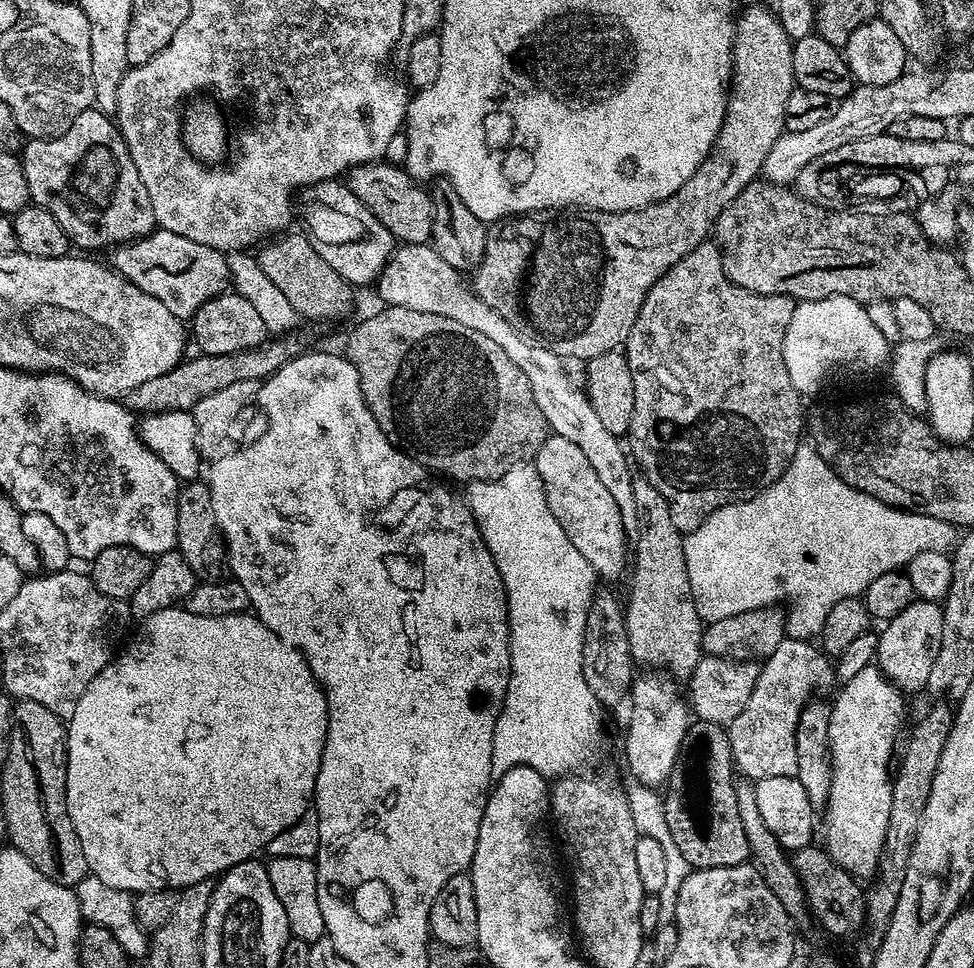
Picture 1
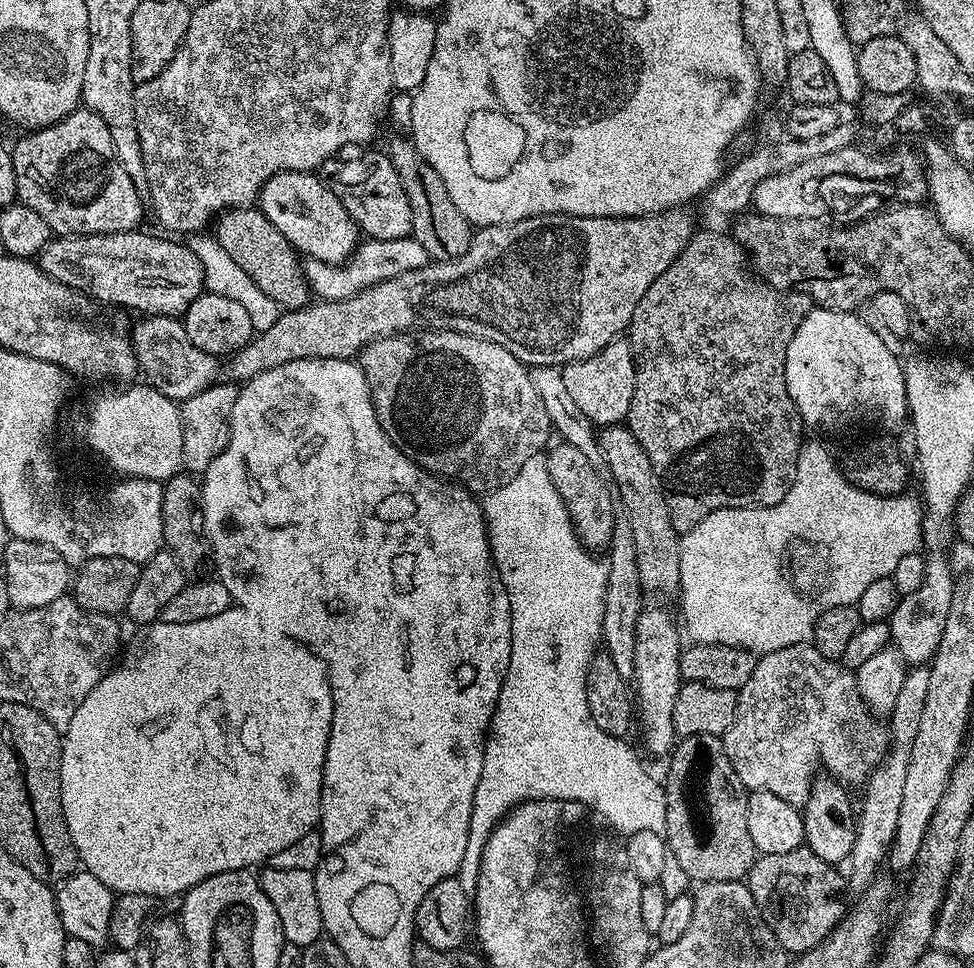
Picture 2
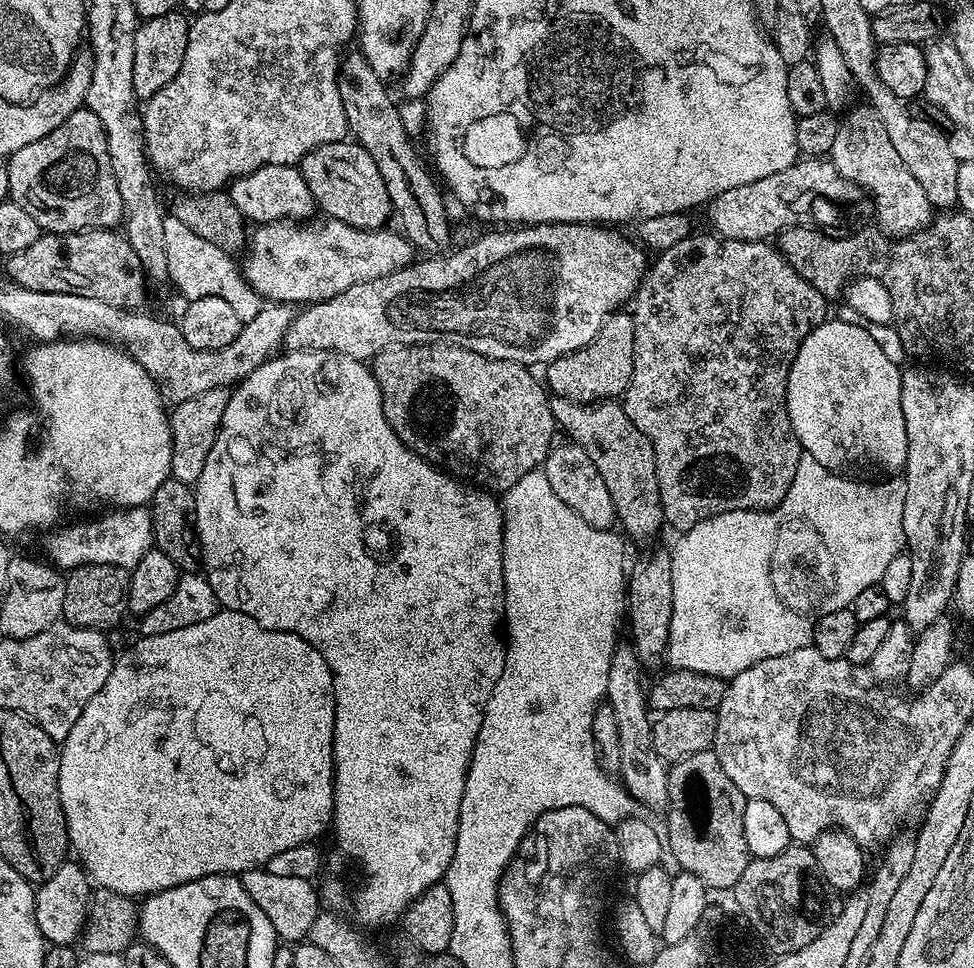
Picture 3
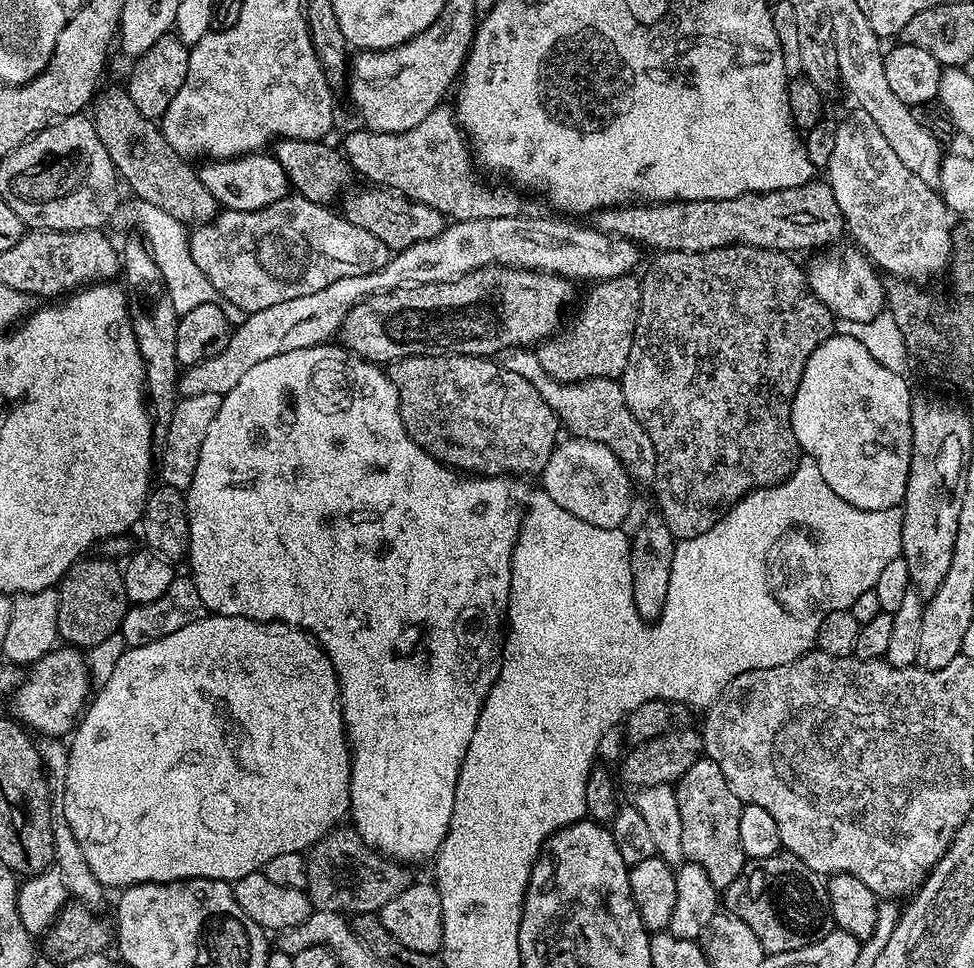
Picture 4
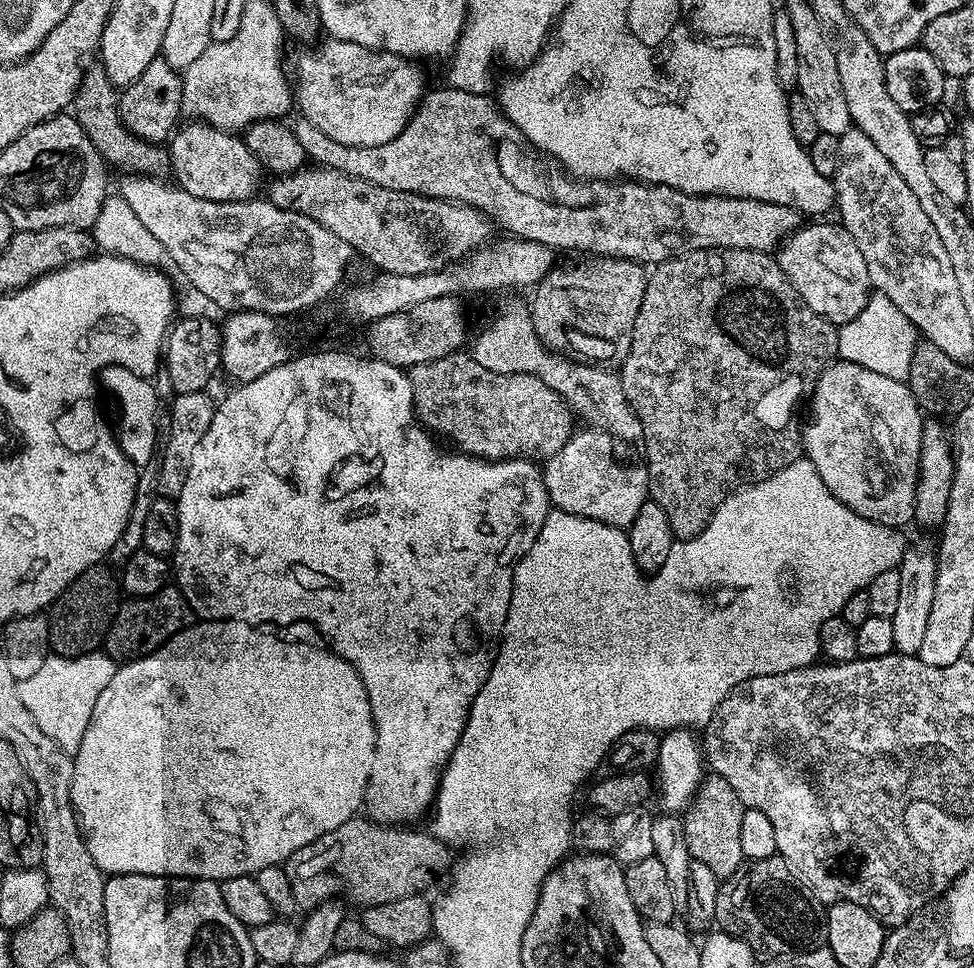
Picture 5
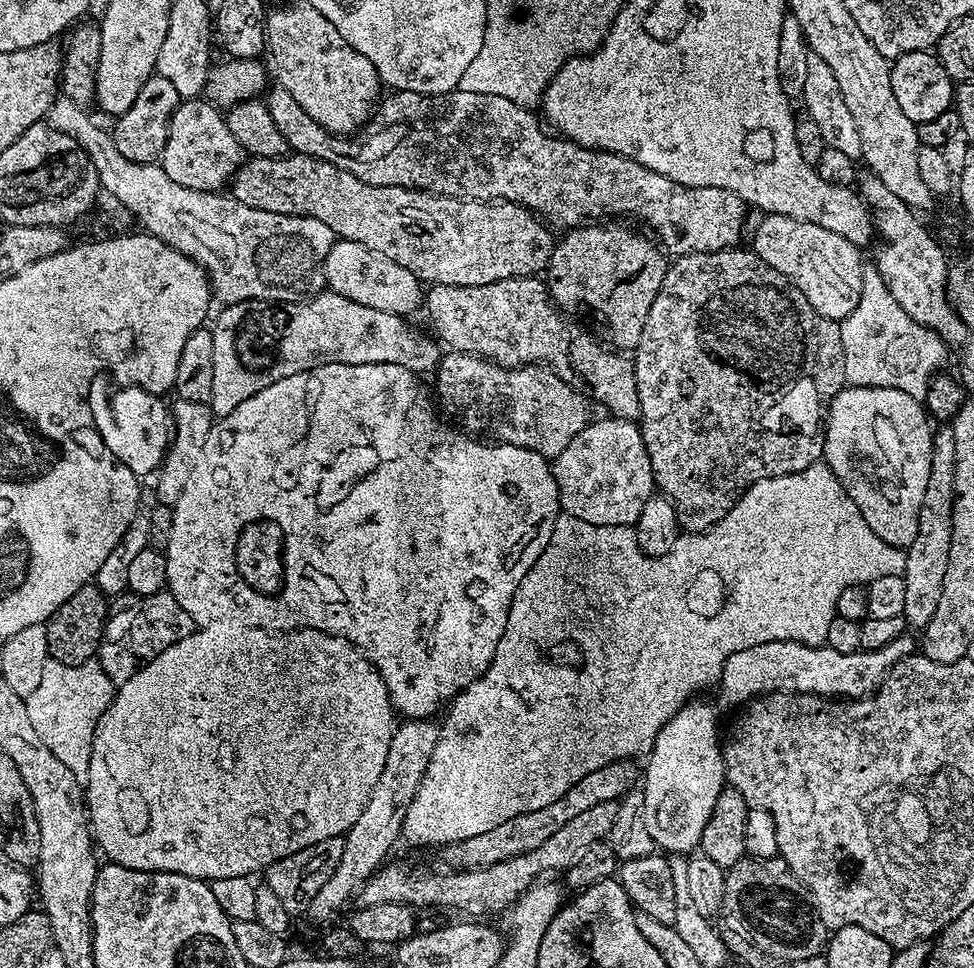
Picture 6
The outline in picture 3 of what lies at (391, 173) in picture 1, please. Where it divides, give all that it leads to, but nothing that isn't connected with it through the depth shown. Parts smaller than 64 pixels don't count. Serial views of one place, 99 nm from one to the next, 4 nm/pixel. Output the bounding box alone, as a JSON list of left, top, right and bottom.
[298,139,393,230]

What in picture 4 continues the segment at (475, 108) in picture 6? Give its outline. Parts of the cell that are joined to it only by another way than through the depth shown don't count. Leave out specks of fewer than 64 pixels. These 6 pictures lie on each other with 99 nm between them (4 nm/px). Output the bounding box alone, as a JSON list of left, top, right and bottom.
[342,106,846,254]

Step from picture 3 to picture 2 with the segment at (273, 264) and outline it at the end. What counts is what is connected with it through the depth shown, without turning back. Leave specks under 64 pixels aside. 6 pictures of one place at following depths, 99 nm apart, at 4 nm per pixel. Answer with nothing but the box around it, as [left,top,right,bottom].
[304,238,430,300]

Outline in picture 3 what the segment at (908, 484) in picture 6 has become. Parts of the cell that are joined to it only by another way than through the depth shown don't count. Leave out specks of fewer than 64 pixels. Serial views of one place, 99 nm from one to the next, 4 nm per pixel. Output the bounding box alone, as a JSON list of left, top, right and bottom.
[786,319,908,474]

